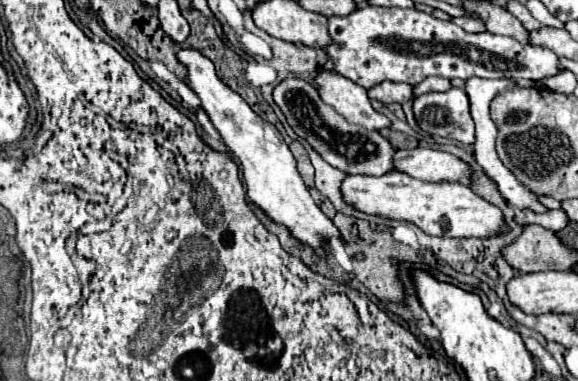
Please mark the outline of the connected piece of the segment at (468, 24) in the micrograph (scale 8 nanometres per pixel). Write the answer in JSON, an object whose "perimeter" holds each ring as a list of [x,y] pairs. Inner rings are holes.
{"perimeter":[[[460,16],[460,18],[452,18],[452,22],[462,26],[466,32],[482,32],[482,30],[486,30],[484,24],[478,22],[476,18],[464,18],[464,16]]]}

